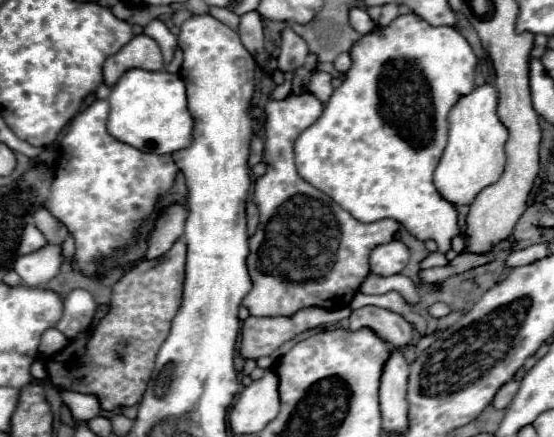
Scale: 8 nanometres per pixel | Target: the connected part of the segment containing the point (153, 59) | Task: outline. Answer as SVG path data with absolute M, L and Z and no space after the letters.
M145 33L135 35L119 53L115 53L113 57L107 57L103 65L105 83L113 85L113 81L117 81L117 77L121 77L121 73L125 73L125 69L131 69L131 67L141 67L149 71L163 69L161 49L155 39L151 39Z

